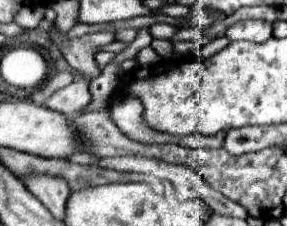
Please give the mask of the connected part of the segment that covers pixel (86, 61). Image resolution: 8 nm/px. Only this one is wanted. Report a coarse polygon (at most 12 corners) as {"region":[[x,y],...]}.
{"region":[[91,33],[67,39],[63,57],[87,81],[99,77],[99,47],[115,41],[113,33]]}

